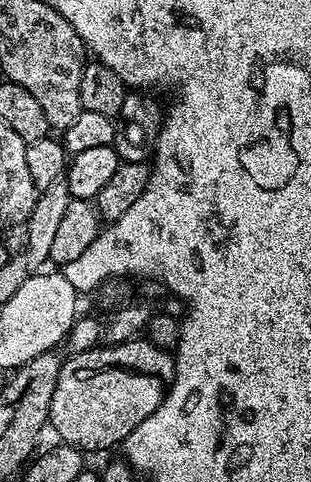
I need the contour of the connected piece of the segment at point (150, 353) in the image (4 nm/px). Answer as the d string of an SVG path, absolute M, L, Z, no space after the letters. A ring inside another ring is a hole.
M130 339L121 345L89 349L85 353L64 358L63 368L57 377L57 389L53 389L53 401L49 405L49 427L55 430L62 442L77 447L84 453L118 448L161 405L175 379L175 355L153 345L150 339Z

